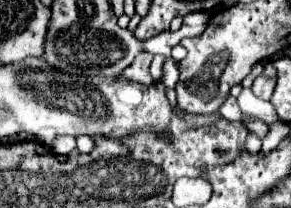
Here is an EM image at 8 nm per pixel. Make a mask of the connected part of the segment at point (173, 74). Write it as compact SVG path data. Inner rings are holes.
M168 58L163 66L162 83L165 87L174 88L179 78L179 70L173 63L173 58Z

